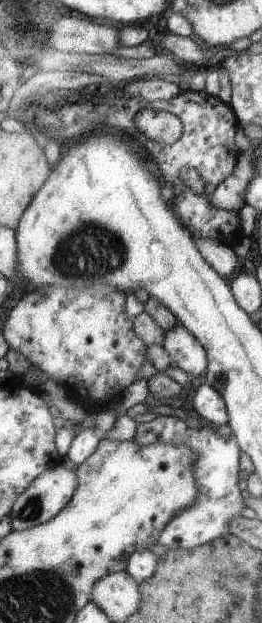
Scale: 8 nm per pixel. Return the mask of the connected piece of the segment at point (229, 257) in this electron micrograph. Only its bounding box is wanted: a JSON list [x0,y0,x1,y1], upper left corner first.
[189,229,241,279]

